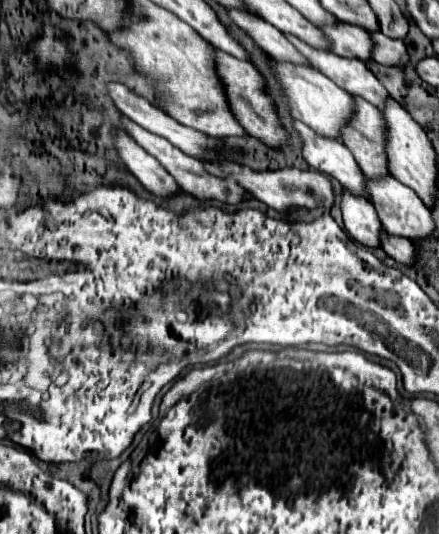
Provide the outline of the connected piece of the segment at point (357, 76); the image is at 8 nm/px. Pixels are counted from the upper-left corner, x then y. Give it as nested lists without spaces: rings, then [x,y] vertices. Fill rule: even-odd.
[[[290,33],[284,37],[288,37],[288,41],[308,59],[308,63],[314,69],[324,73],[328,79],[332,79],[336,85],[340,85],[348,93],[360,95],[372,105],[378,105],[384,97],[388,97],[382,83],[372,75],[372,71],[360,59],[346,59],[322,49],[312,49],[308,43],[300,41],[298,37]]]

